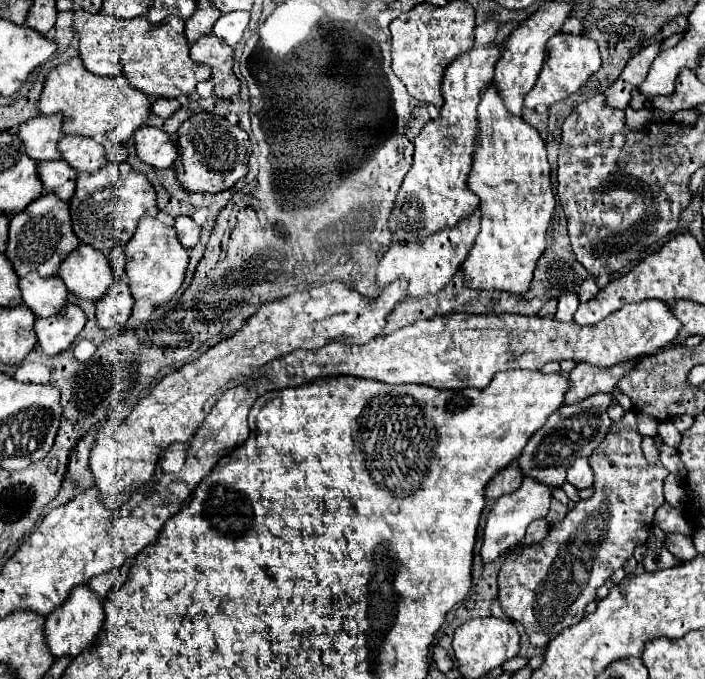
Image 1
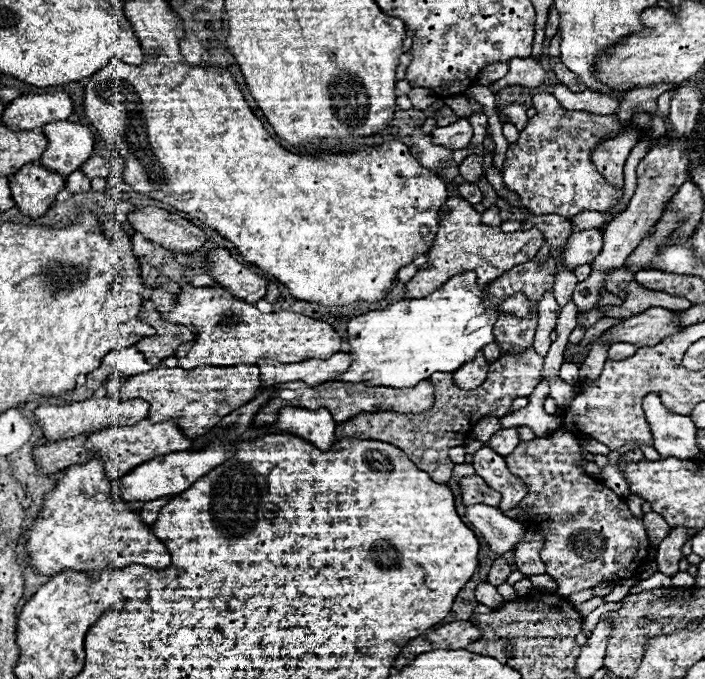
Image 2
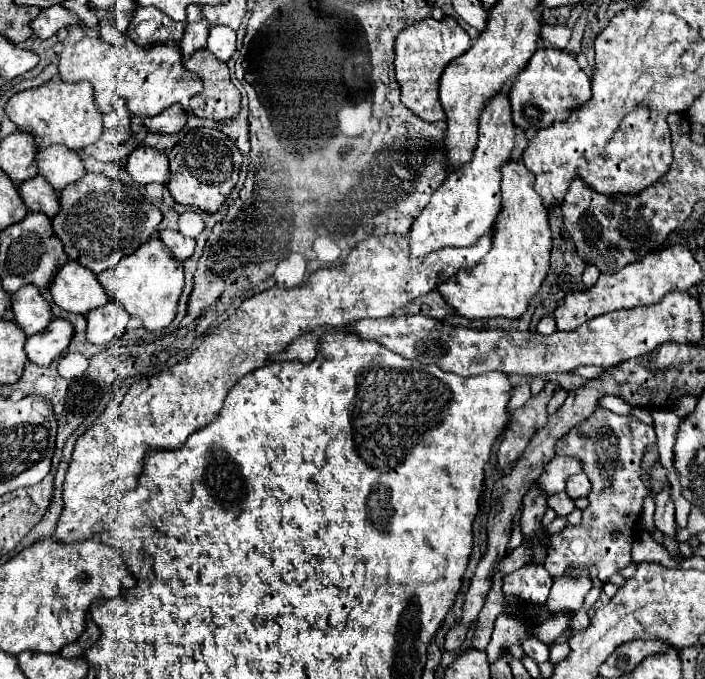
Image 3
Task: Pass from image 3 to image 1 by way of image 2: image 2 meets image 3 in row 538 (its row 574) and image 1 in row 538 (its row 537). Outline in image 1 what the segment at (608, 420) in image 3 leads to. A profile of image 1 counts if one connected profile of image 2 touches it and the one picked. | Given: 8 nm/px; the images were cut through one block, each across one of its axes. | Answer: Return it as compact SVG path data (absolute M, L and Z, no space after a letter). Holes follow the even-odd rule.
M628 410L622 422L612 424L604 442L600 442L600 446L590 456L596 488L594 496L580 500L574 510L564 516L564 520L552 524L548 536L540 544L534 542L534 546L516 546L506 556L498 572L498 602L510 620L524 626L532 646L546 648L548 642L556 638L556 634L580 622L580 618L584 618L588 602L596 598L596 588L602 586L614 574L614 570L624 566L638 544L646 544L648 532L654 524L654 512L664 504L662 484L668 476L668 470L660 462L646 462L640 450L640 442L642 436L636 428L636 414Z

